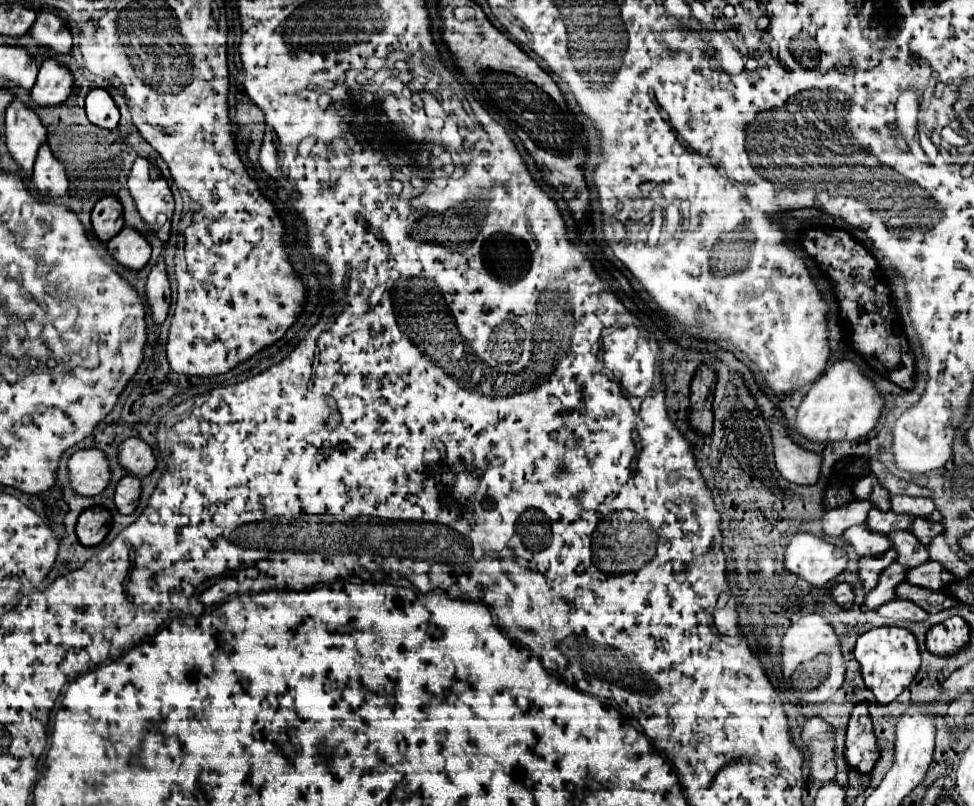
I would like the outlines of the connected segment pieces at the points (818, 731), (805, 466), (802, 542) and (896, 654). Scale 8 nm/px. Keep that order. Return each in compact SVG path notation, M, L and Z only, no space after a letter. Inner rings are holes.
M809 718L801 732L801 740L811 752L811 780L821 784L831 782L835 778L833 736L833 728L819 718Z
M781 420L777 422L767 422L773 438L773 456L775 456L775 466L779 474L795 484L815 484L819 478L819 466L821 466L821 456L807 452L799 446L795 446L787 438L787 430Z
M795 534L785 550L785 568L809 582L825 586L847 566L847 554L841 546L829 544L813 534Z
M881 626L861 634L853 654L861 666L861 676L865 686L875 694L879 704L893 702L911 684L921 664L915 636L909 630L899 626Z

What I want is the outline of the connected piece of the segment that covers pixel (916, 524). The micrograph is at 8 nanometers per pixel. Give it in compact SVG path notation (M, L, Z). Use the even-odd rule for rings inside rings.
M913 518L911 530L913 530L915 536L921 538L921 542L927 546L933 536L937 536L937 534L943 532L943 526L941 526L939 522L929 522L929 520L923 520L923 518Z

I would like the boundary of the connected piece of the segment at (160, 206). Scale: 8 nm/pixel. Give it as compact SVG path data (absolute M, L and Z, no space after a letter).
M137 158L127 178L127 186L141 220L155 232L161 242L167 242L175 202L159 168L145 158Z

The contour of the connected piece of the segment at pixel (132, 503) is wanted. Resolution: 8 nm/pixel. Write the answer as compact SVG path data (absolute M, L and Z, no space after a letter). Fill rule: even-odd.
M125 476L119 480L115 486L115 496L113 502L121 514L131 514L137 508L139 502L139 478L135 476Z

